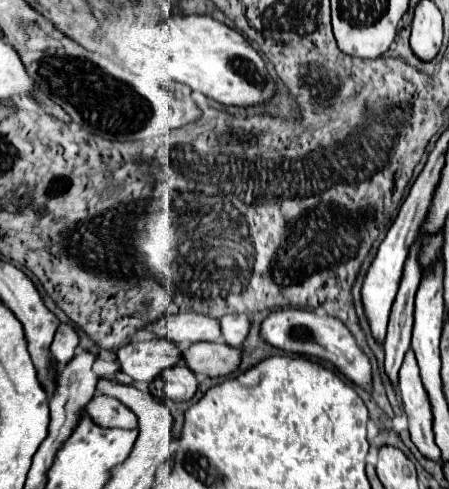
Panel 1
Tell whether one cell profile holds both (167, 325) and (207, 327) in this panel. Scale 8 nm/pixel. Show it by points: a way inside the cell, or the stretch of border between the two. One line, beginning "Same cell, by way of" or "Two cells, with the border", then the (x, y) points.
Same cell, by way of (187, 330)

